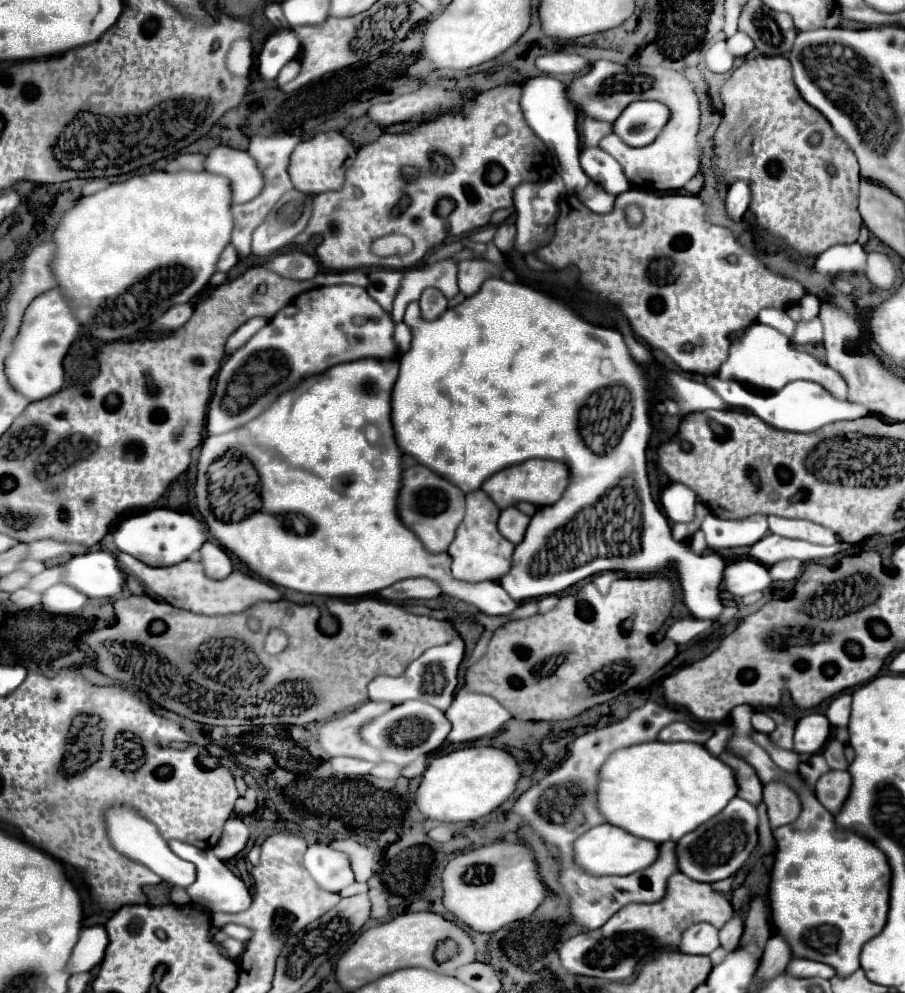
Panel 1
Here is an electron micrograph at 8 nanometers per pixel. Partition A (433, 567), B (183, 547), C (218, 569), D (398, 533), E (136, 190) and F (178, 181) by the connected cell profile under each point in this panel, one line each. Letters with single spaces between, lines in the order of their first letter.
A D
B
C
E F

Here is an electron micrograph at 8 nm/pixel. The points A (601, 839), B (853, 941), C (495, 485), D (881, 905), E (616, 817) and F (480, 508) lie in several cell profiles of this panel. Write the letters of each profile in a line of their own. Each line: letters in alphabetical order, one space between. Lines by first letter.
A
B D
C
E
F

